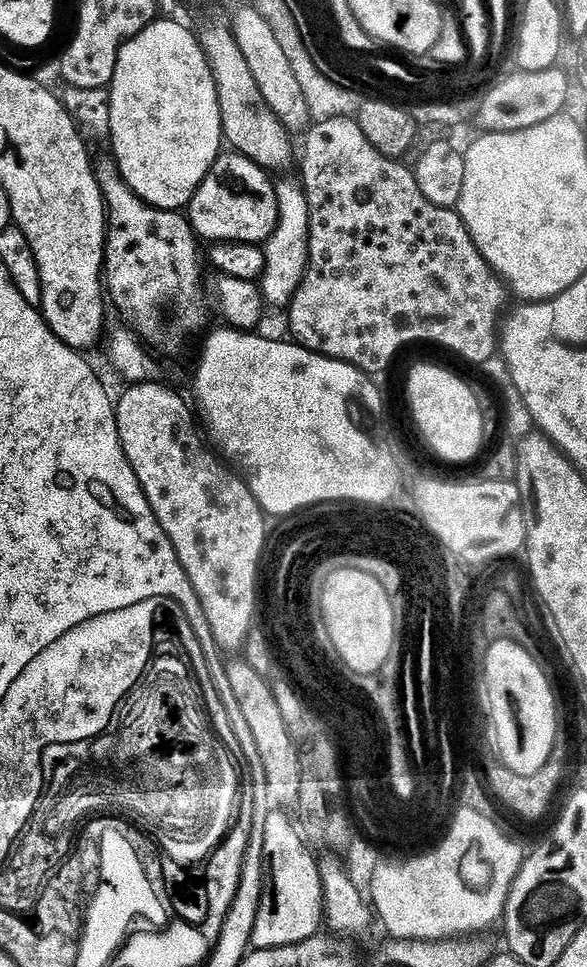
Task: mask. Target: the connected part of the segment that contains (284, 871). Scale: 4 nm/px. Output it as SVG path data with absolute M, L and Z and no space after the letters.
M269 810L266 814L266 831L262 833L264 843L264 867L260 905L256 911L256 924L252 927L252 948L277 948L302 942L321 931L324 915L324 887L320 881L320 864L315 860L313 849L294 830L294 819L284 812Z

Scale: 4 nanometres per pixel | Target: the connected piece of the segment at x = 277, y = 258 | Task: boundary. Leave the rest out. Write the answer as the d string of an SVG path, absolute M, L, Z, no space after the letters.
M292 184L277 185L276 200L279 202L279 220L272 232L271 238L266 241L264 253L266 254L266 270L260 279L260 287L263 297L272 307L287 307L291 303L293 294L297 292L298 286L303 282L308 269L309 256L309 204L301 187Z

